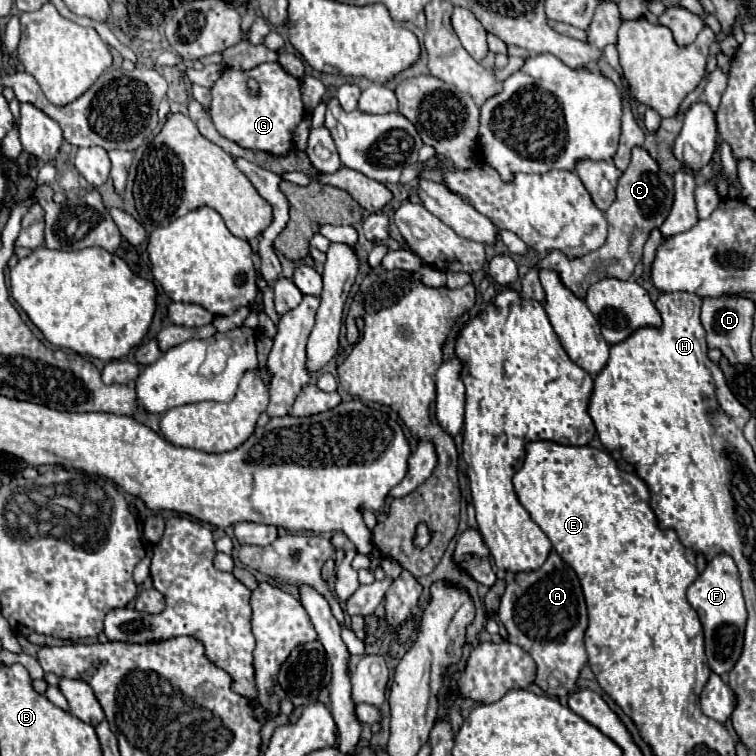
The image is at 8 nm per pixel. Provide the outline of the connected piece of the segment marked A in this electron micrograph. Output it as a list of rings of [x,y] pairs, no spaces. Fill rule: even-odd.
[[[553,551],[541,569],[517,573],[501,597],[499,619],[507,629],[507,639],[523,647],[537,663],[535,685],[549,697],[567,699],[587,663],[583,645],[587,607],[575,571]]]

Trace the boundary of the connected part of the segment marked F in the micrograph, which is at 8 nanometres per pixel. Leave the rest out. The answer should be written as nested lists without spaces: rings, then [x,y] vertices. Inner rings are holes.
[[[717,555],[697,581],[687,589],[687,599],[697,611],[705,631],[705,653],[713,673],[723,675],[733,669],[743,649],[743,631],[747,621],[745,601],[741,595],[741,581],[735,561],[729,555]]]

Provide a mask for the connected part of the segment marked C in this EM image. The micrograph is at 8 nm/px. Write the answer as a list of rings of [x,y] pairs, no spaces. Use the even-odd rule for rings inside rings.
[[[635,147],[631,153],[629,167],[619,177],[617,199],[605,211],[609,223],[609,237],[605,245],[577,259],[567,259],[561,251],[551,251],[545,259],[541,259],[535,267],[531,267],[525,273],[521,281],[521,297],[545,303],[545,291],[539,283],[539,269],[557,271],[563,285],[569,291],[573,291],[573,295],[577,295],[579,299],[585,299],[589,285],[595,285],[605,277],[615,277],[621,281],[631,279],[635,265],[641,263],[645,241],[649,239],[653,229],[661,227],[661,223],[669,215],[671,205],[673,205],[673,179],[665,171],[661,171],[657,161],[653,161],[643,147]]]

